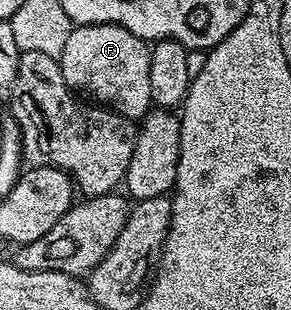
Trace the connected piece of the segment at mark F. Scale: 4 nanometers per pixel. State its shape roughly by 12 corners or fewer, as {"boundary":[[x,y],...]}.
{"boundary":[[123,26],[72,28],[67,87],[127,119],[152,108],[150,46]]}

